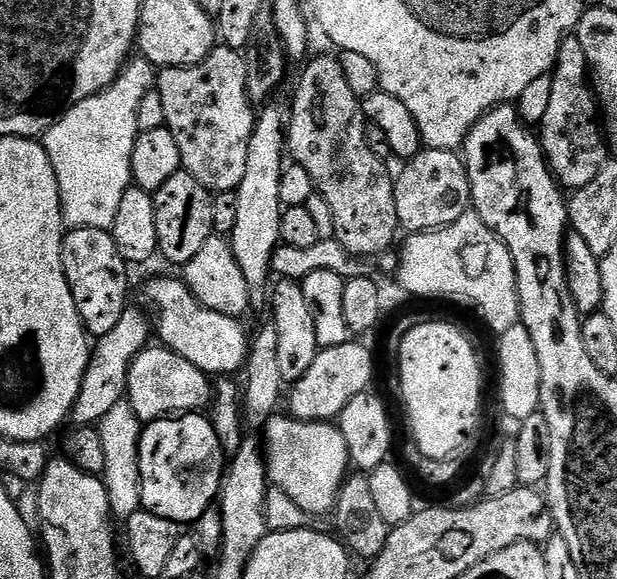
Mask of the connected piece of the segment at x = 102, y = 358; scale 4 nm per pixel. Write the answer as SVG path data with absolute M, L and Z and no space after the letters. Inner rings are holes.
M126 306L119 325L115 325L111 333L100 336L92 348L89 367L85 370L81 392L75 401L71 416L72 422L75 421L77 427L100 424L101 419L107 417L107 413L111 413L111 409L115 409L115 405L119 405L126 398L133 359L151 343L150 316L148 314L145 316L139 308L133 306Z

